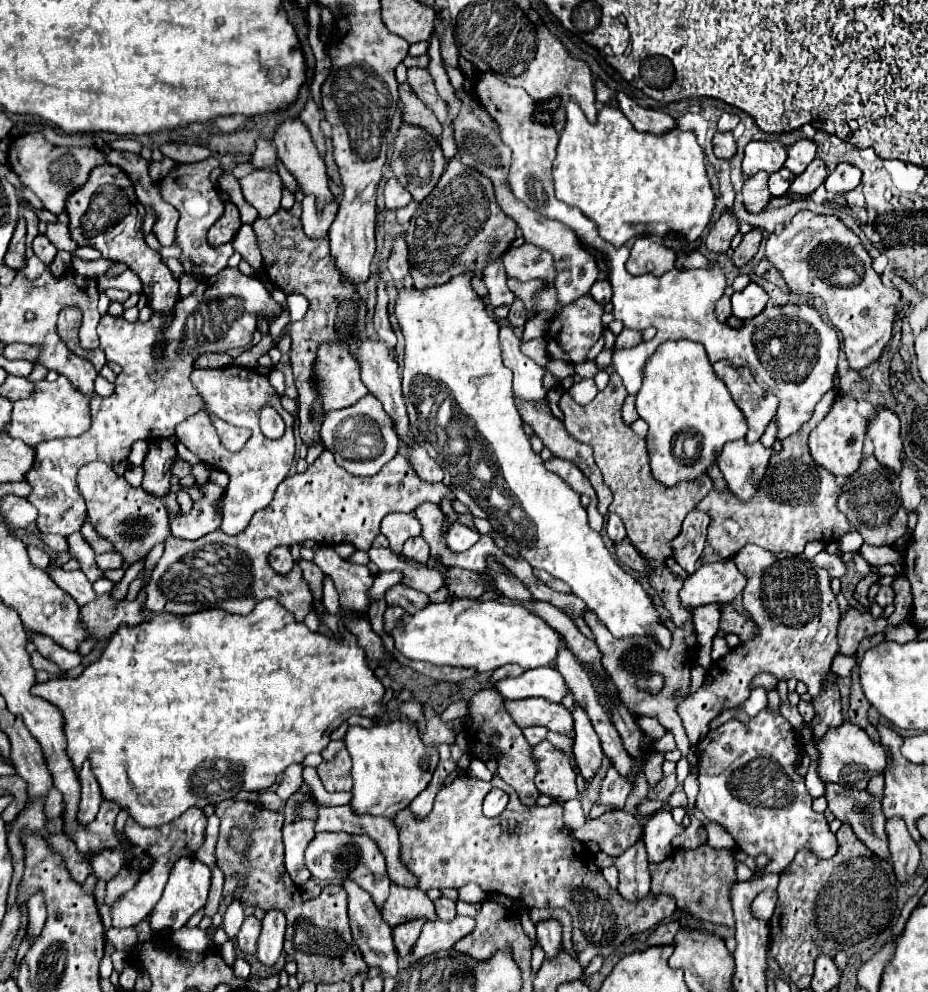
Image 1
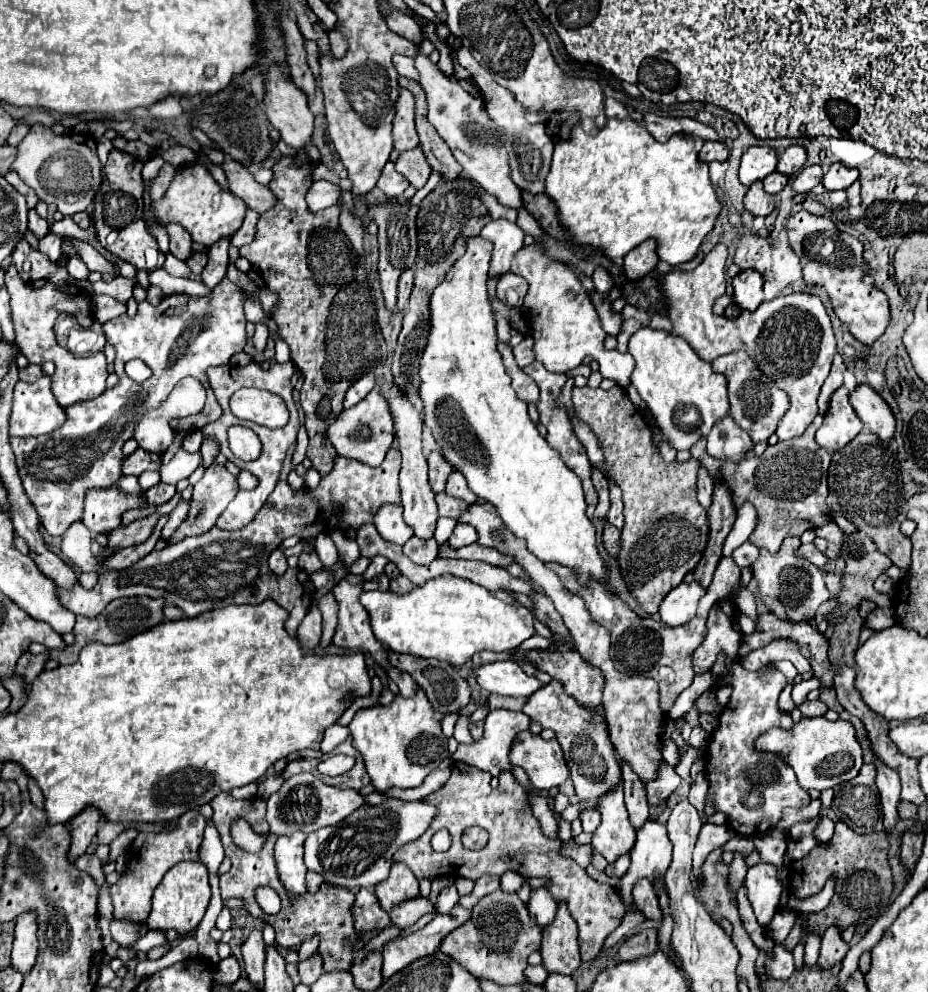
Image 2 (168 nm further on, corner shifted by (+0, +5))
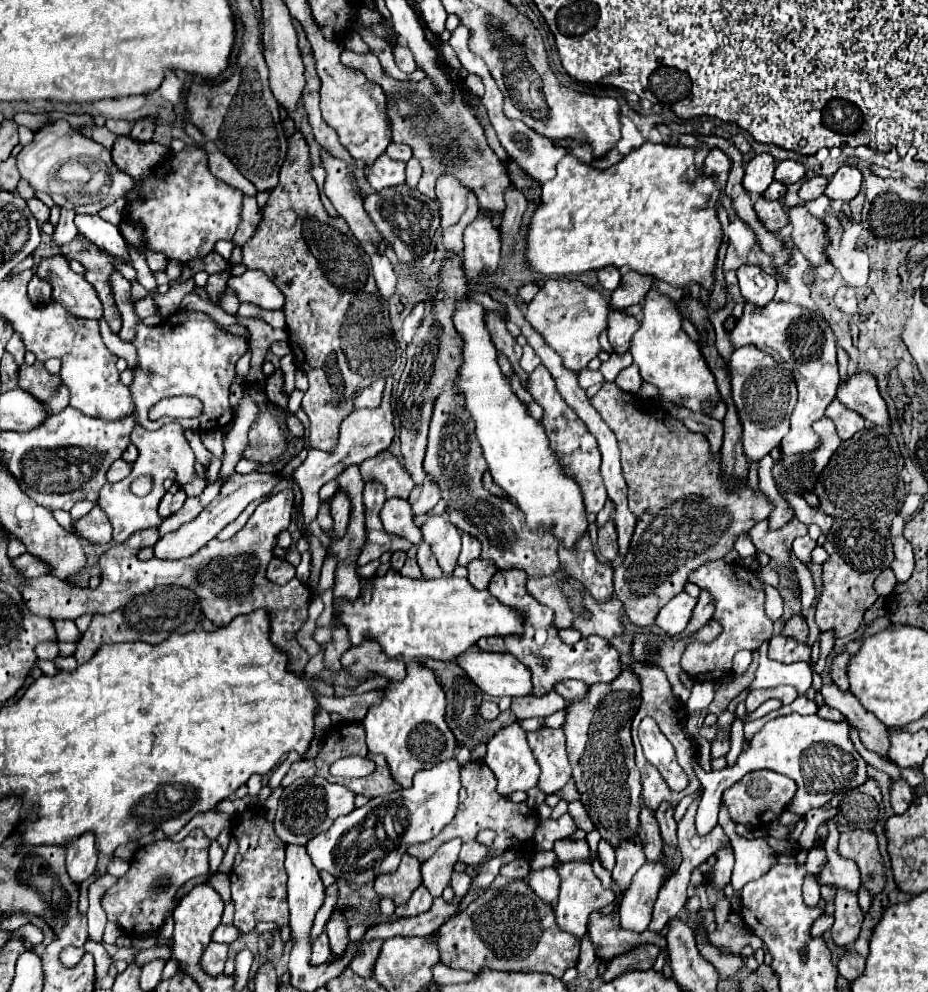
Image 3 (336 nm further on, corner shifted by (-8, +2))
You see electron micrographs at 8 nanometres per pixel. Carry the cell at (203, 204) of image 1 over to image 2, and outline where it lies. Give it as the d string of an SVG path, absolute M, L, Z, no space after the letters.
M191 164L181 170L177 170L173 182L165 190L163 198L151 202L149 211L144 211L143 219L148 224L155 221L162 227L167 224L181 224L193 238L193 242L203 242L207 246L215 244L223 236L233 236L237 228L241 228L241 222L245 218L247 206L231 192L225 192L217 180L211 176L211 172L201 164Z

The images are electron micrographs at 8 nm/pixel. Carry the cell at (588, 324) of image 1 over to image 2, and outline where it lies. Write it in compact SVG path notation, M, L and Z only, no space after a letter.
M537 244L523 246L517 256L513 258L511 266L513 274L519 274L527 280L529 292L523 300L523 314L529 322L531 336L533 336L533 352L535 358L543 362L543 366L551 372L569 372L577 368L585 356L591 356L599 362L601 374L605 378L617 380L623 388L631 384L633 372L633 356L620 353L617 350L605 350L603 340L605 332L597 322L597 312L589 302L589 294L583 288L581 280L575 272L571 272L565 264L549 260Z

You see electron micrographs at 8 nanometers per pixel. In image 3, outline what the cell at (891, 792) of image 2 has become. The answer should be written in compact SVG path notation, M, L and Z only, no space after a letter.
M833 683L823 685L821 695L825 697L825 703L829 707L839 709L845 715L845 719L849 721L849 725L859 731L861 743L869 751L875 751L883 759L889 759L889 755L887 755L887 751L889 751L889 727L885 723L877 721L877 717L873 717L867 709L863 709L863 705L857 701L857 697L841 691Z

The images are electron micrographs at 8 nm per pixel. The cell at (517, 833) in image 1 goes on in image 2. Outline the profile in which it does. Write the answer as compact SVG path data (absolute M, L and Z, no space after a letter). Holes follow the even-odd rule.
M455 762L447 784L427 796L427 800L437 806L439 812L437 818L431 822L429 830L419 840L401 846L393 854L393 862L403 862L413 870L417 878L431 878L431 880L443 874L457 874L463 878L477 880L485 872L501 876L505 870L519 872L529 878L547 878L549 880L547 890L553 894L557 902L559 900L567 902L569 912L579 926L581 960L583 962L593 960L601 952L605 938L621 924L625 912L621 898L617 896L615 888L595 882L585 874L581 866L577 866L569 858L563 858L559 854L561 840L551 840L543 836L539 822L535 834L535 820L527 802L527 794L515 782L515 778L511 778L509 772L503 772L499 776L499 790L493 790L489 782L491 782L489 772L483 772L465 762ZM469 826L481 826L489 832L489 842L485 848L481 850L463 848L461 834ZM441 828L447 828L451 832L453 844L447 852L437 854L431 850L429 840Z

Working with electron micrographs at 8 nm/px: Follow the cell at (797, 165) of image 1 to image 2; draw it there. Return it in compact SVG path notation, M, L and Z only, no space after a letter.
M789 146L777 160L777 172L785 176L795 176L807 160L807 152L801 146Z

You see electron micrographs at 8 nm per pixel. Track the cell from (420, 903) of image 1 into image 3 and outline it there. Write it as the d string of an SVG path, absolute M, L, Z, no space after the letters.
M405 857L401 859L399 869L393 875L379 875L375 879L375 891L381 897L391 897L395 905L407 903L411 893L421 885L421 863L415 857Z

